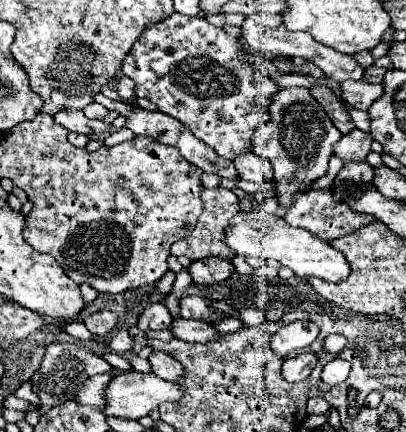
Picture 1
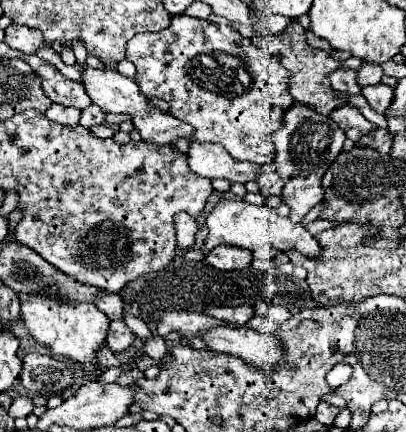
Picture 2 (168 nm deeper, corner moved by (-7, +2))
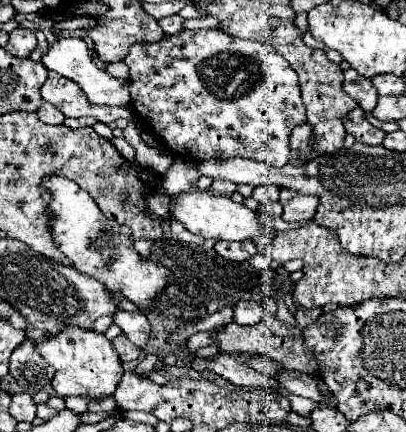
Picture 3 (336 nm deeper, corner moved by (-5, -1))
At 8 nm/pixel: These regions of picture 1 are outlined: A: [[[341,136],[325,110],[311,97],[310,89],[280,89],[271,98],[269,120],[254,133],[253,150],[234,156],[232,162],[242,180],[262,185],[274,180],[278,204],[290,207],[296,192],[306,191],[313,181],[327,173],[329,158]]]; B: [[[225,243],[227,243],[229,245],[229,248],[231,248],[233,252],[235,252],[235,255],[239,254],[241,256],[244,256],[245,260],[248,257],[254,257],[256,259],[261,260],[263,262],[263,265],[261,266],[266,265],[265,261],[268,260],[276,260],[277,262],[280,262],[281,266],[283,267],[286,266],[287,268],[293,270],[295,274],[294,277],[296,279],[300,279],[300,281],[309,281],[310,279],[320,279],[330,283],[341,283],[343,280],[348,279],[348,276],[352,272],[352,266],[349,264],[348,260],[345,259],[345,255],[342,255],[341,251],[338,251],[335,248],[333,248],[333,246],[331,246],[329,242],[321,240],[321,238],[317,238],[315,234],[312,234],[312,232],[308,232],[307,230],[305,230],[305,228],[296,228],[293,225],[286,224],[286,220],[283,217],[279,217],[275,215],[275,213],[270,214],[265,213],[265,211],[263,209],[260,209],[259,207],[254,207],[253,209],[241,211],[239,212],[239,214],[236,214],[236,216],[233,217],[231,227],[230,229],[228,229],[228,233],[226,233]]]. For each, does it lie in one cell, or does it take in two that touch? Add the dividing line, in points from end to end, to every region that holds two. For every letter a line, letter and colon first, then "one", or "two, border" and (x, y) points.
A: two, border (253, 150), (270, 163), (274, 179)
B: one

